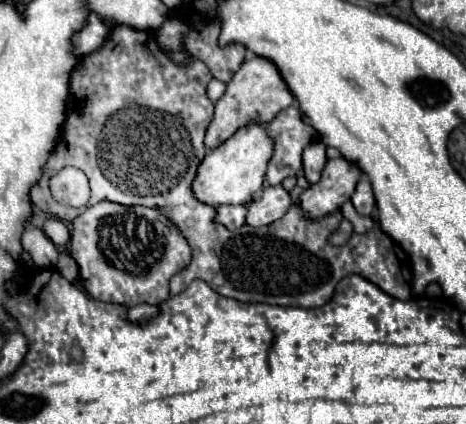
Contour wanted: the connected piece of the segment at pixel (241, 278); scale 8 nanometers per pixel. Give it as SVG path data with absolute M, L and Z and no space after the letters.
M117 25L111 29L109 37L111 39L107 39L97 51L83 55L71 71L67 107L75 113L75 119L69 121L67 125L67 131L65 131L67 137L63 137L63 131L61 131L61 137L43 167L41 179L31 187L31 201L41 211L61 221L73 221L73 217L77 217L77 213L83 211L83 207L75 209L75 207L65 207L53 201L47 189L47 179L51 171L59 171L65 165L73 165L73 167L79 167L91 181L91 199L87 207L99 201L105 201L105 199L111 203L119 203L119 205L153 207L153 209L159 209L187 239L191 253L193 253L191 263L183 271L171 277L173 293L181 293L189 287L191 281L203 279L215 293L243 301L243 303L267 303L309 309L309 307L321 307L329 303L335 291L335 285L345 275L357 273L365 277L367 281L375 283L381 291L389 293L395 299L411 297L411 277L413 277L411 261L407 259L403 249L395 241L391 241L389 235L381 231L377 221L371 231L363 235L353 233L349 243L343 247L333 247L327 243L329 233L333 233L339 227L339 221L343 219L339 209L325 215L323 219L313 221L305 215L305 211L293 205L283 219L271 225L265 225L265 227L243 225L237 231L227 231L223 225L219 225L213 219L215 209L193 199L193 193L189 189L195 177L197 165L205 157L203 139L205 139L207 125L213 119L213 103L205 97L205 85L211 79L209 69L195 57L187 57L185 63L175 63L171 59L171 53L157 43L155 31L139 31L129 25Z

